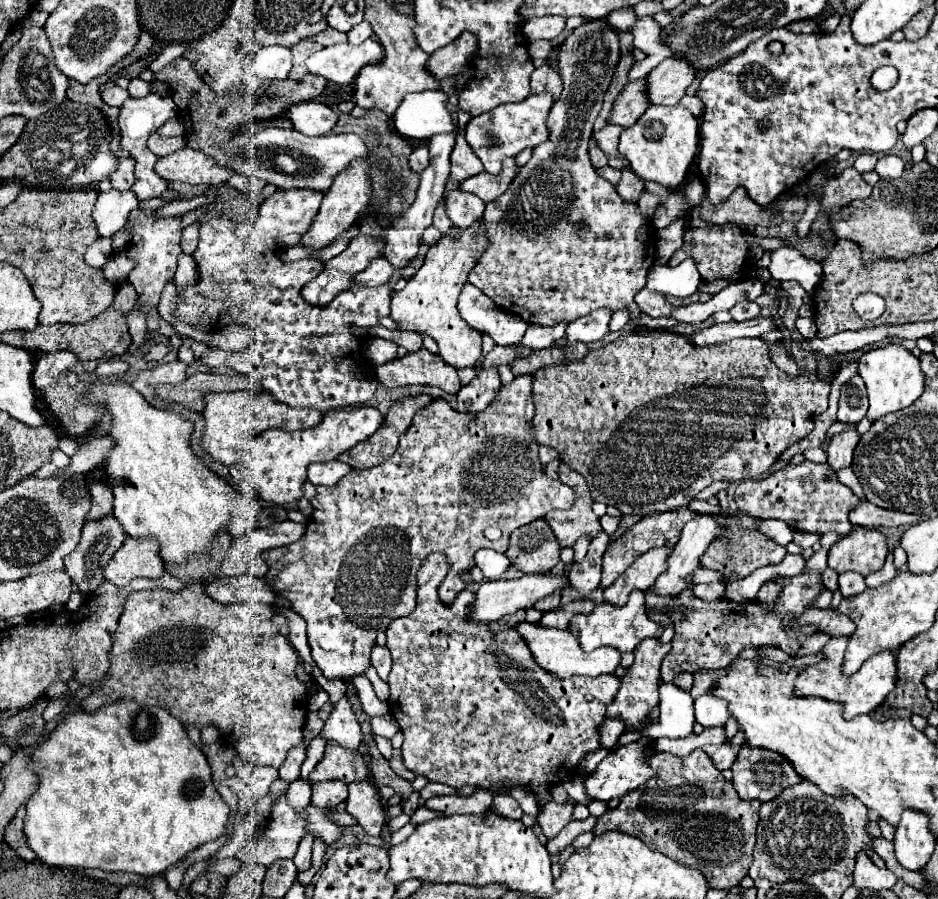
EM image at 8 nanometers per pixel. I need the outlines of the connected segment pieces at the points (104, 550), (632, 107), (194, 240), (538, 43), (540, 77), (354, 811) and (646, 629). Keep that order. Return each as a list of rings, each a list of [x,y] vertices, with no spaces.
[[[114,514],[100,518],[100,520],[88,520],[82,528],[82,540],[78,544],[78,548],[74,548],[74,552],[70,552],[64,558],[64,566],[68,576],[72,578],[72,582],[80,588],[80,592],[88,594],[92,592],[92,588],[100,586],[100,582],[104,582],[104,564],[110,560],[110,556],[122,546],[122,542],[126,540],[124,528],[120,526],[120,522],[114,518]]]
[[[634,80],[628,82],[618,98],[614,100],[612,114],[608,118],[610,124],[618,124],[622,128],[632,126],[648,108],[648,100],[644,96],[644,80]]]
[[[190,224],[184,228],[182,232],[182,250],[184,254],[194,254],[196,252],[196,246],[198,246],[198,230],[200,230],[200,224]]]
[[[534,40],[534,42],[530,42],[530,56],[532,58],[548,58],[548,54],[552,50],[554,50],[554,46],[548,40]]]
[[[544,64],[532,72],[530,86],[532,86],[532,92],[544,92],[546,90],[552,94],[554,100],[558,100],[558,96],[562,92],[562,78],[552,66]]]
[[[362,780],[348,784],[348,792],[346,812],[350,812],[370,836],[380,836],[388,816],[378,788],[372,780]]]
[[[636,590],[628,596],[628,602],[618,608],[618,606],[606,606],[606,604],[598,604],[590,614],[580,614],[580,616],[572,616],[570,624],[568,624],[570,632],[580,640],[580,648],[584,652],[592,652],[600,646],[612,646],[620,652],[632,652],[642,640],[646,638],[660,638],[662,628],[660,624],[652,622],[646,616],[644,610],[644,592]]]

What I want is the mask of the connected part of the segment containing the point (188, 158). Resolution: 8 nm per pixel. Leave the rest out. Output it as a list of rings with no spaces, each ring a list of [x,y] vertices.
[[[180,148],[174,154],[158,158],[156,172],[170,182],[188,182],[206,186],[220,186],[234,174],[232,168],[218,166],[212,156],[192,148]]]

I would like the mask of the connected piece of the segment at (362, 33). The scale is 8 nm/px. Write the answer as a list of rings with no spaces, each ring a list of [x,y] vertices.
[[[362,20],[358,26],[354,26],[350,32],[348,32],[348,42],[352,42],[352,44],[362,44],[364,40],[368,40],[372,36],[372,26],[366,22],[366,20]]]

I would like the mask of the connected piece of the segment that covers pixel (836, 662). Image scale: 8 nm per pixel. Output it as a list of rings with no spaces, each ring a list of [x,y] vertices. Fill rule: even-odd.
[[[848,638],[828,640],[826,646],[822,648],[824,660],[814,666],[808,666],[804,672],[798,674],[794,696],[816,696],[822,700],[840,702],[844,706],[842,716],[848,720],[858,714],[868,714],[870,710],[876,710],[882,704],[882,700],[894,690],[894,686],[896,686],[896,656],[892,652],[880,652],[880,654],[868,658],[858,672],[854,672],[852,676],[844,676],[844,674],[840,674],[840,666],[844,660],[846,646],[848,646]]]

